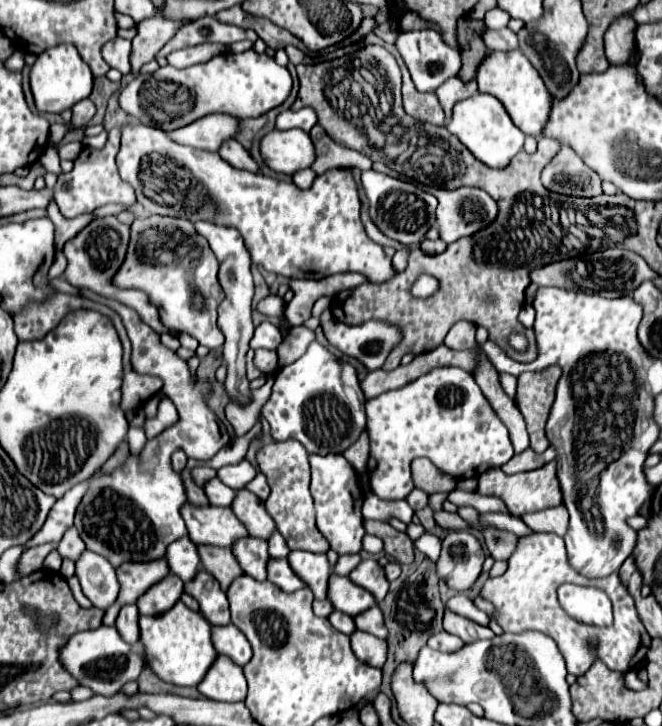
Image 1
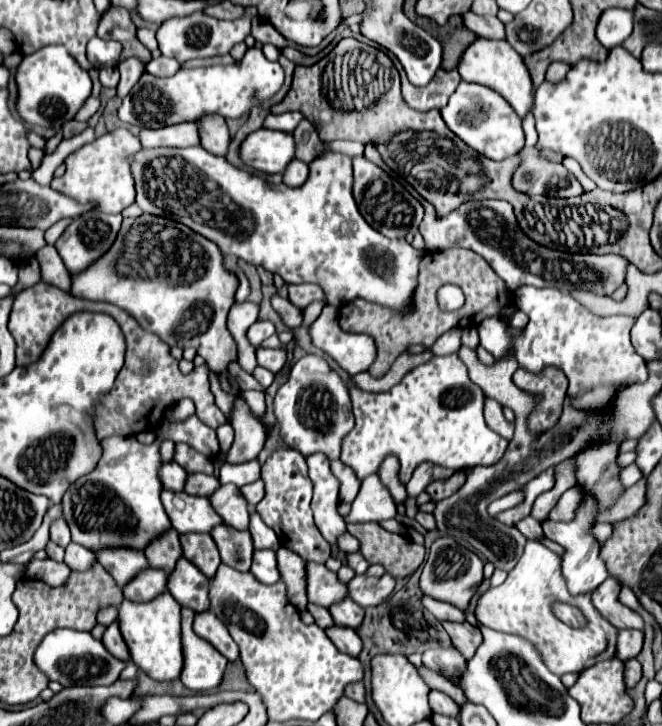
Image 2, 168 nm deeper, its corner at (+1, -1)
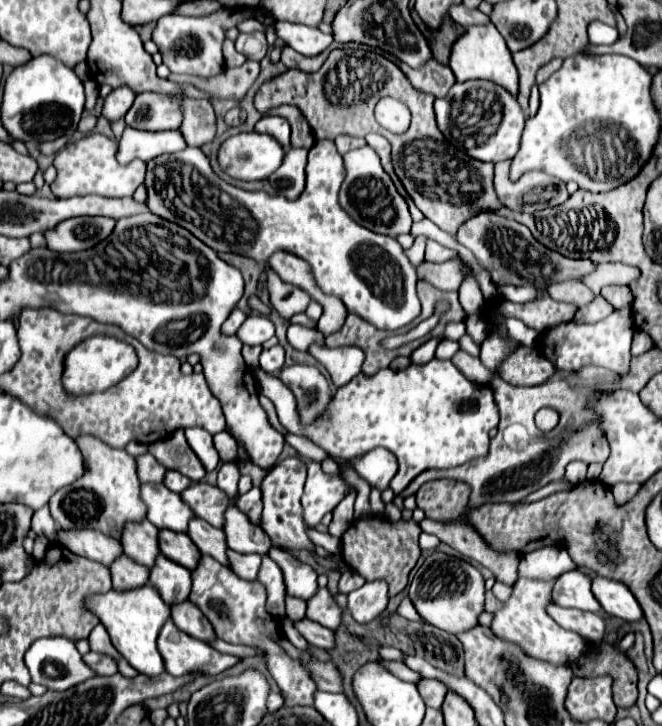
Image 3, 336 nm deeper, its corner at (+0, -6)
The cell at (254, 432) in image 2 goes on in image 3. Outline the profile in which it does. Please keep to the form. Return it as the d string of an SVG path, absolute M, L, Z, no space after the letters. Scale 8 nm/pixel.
M225 462L219 468L219 478L217 478L217 486L221 490L225 490L231 498L237 496L237 482L239 482L239 466L235 462Z

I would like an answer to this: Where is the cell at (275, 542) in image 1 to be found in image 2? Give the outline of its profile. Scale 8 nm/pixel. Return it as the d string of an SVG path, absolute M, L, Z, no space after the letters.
M256 511L250 513L250 523L248 523L248 533L252 537L252 545L254 549L272 549L276 551L280 547L280 539L276 537L276 533L260 519L260 515Z

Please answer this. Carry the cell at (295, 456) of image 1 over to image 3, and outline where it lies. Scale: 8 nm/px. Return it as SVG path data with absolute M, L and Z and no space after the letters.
M285 458L283 462L277 462L263 478L261 492L263 492L263 514L261 514L261 526L269 534L275 546L283 550L309 550L315 552L313 540L307 536L307 524L303 520L301 512L301 494L307 478L305 462L299 458Z

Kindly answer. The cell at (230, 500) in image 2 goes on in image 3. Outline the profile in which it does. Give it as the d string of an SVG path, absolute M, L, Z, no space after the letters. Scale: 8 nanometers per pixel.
M195 482L185 492L181 492L181 498L191 506L197 518L207 520L215 528L225 526L225 508L229 508L231 498L225 496L221 488L207 482Z

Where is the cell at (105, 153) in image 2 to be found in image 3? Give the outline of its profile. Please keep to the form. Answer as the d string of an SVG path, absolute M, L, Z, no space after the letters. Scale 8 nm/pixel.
M95 132L59 150L53 166L57 168L57 178L51 184L51 192L57 198L87 196L87 194L99 194L105 198L125 198L125 196L133 196L133 192L143 184L143 178L145 178L143 160L119 164L117 162L117 142L109 140L103 134L95 134Z

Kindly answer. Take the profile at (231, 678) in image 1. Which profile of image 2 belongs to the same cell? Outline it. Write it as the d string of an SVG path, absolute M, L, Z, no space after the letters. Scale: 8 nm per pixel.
M182 609L182 647L184 647L184 669L180 673L180 681L192 691L206 691L220 683L220 675L226 669L228 659L220 655L208 641L196 637L192 633L192 609Z

